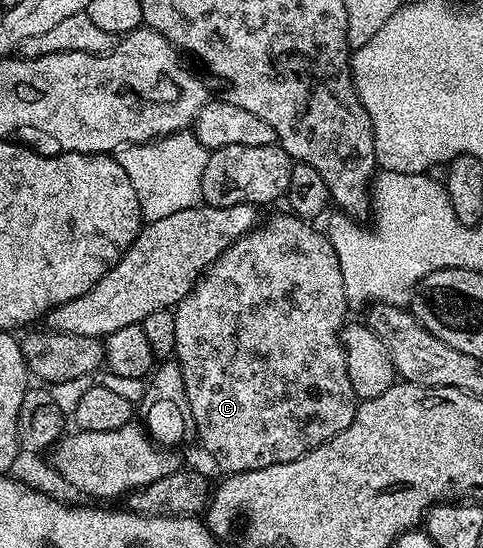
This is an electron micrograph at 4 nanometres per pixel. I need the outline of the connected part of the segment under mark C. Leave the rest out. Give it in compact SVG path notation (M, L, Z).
M294 214L286 215L275 216L272 220L264 219L246 236L230 244L217 257L214 264L203 273L203 277L196 282L195 289L173 309L177 326L174 355L178 359L185 378L186 411L191 412L192 418L195 419L195 428L199 431L199 440L203 443L204 450L224 468L222 471L227 474L248 472L281 462L293 462L306 452L320 448L324 442L341 434L341 430L345 430L353 422L357 411L357 397L349 382L349 370L345 366L343 344L339 341L339 333L345 327L345 321L348 319L346 318L347 308L349 309L345 282L341 278L343 264L337 262L337 254L333 250L330 239L324 233L322 236L315 229L314 223L301 220Z

